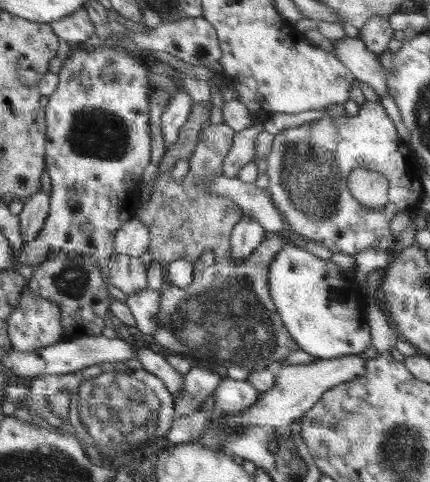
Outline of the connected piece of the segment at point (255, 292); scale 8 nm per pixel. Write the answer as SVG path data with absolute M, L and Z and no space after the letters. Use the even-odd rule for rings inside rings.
M225 122L201 129L199 141L188 158L186 177L178 184L170 171L160 173L149 199L133 214L147 226L150 235L148 252L163 272L163 284L157 290L160 304L154 340L164 349L169 348L190 361L193 367L207 366L224 378L260 372L299 349L277 313L267 284L267 272L273 258L288 244L294 245L292 234L284 231L269 233L253 254L233 262L231 232L244 214L237 202L207 191L207 182L222 175L221 166L234 143L234 133L235 130ZM180 259L192 262L194 266L192 284L184 288L174 286L168 278L168 265Z

